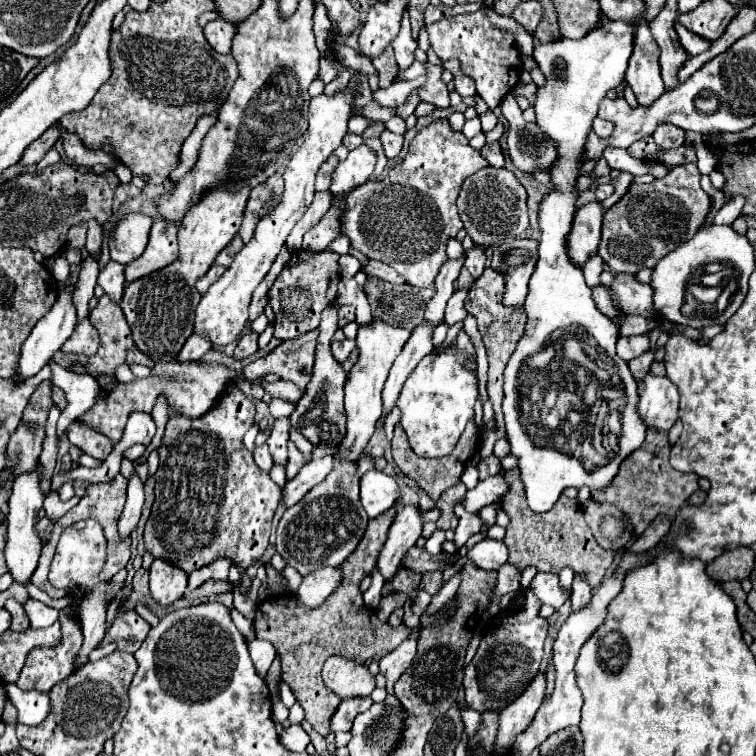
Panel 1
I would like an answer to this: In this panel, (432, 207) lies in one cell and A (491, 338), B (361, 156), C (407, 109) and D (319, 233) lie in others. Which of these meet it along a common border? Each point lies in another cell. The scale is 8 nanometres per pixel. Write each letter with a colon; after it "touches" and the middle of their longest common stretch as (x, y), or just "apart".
A: apart
B: touches (357, 187)
C: apart
D: touches (340, 215)

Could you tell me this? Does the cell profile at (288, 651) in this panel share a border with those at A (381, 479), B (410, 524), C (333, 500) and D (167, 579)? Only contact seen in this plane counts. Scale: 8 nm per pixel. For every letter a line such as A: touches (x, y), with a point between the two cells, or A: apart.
A: touches (384, 512)
B: touches (386, 537)
C: touches (356, 546)
D: apart

